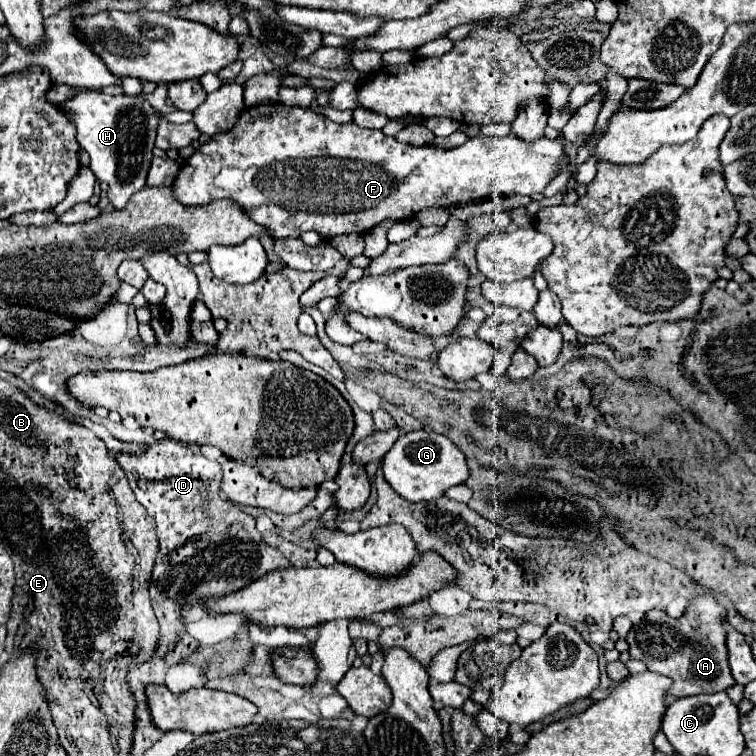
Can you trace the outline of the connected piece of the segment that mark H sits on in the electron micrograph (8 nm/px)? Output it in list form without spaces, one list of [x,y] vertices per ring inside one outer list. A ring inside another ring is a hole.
[[[74,87],[76,95],[66,99],[60,109],[62,113],[76,125],[78,133],[78,145],[90,155],[90,169],[96,175],[100,183],[108,185],[108,199],[116,207],[116,203],[128,203],[128,199],[146,187],[146,175],[152,161],[152,149],[154,149],[154,137],[158,127],[158,115],[154,113],[154,107],[146,101],[144,95],[130,97],[130,95],[106,95],[100,93],[100,89],[88,89],[88,87]]]

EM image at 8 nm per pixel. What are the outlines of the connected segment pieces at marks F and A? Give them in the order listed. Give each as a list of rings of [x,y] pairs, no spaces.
[[[274,103],[274,105],[260,105],[260,107],[244,109],[240,113],[240,119],[238,119],[238,123],[236,123],[236,127],[232,131],[216,135],[216,137],[210,137],[208,143],[200,145],[196,149],[196,153],[180,169],[180,173],[178,173],[176,181],[174,181],[174,195],[176,195],[176,199],[180,203],[186,203],[186,205],[208,205],[208,203],[212,203],[216,199],[230,199],[230,201],[238,203],[252,221],[256,221],[258,225],[268,229],[272,241],[286,239],[286,237],[300,237],[304,231],[316,231],[326,241],[330,241],[336,235],[348,235],[348,233],[366,235],[370,229],[374,229],[382,221],[402,221],[402,219],[406,221],[406,219],[412,219],[418,211],[428,209],[428,207],[452,207],[452,205],[484,199],[488,195],[514,195],[514,193],[534,195],[534,193],[542,193],[544,187],[556,177],[556,167],[564,157],[566,157],[564,147],[558,141],[550,141],[546,137],[540,139],[538,143],[522,143],[522,139],[514,139],[514,135],[500,137],[500,139],[488,139],[488,137],[478,135],[478,137],[472,137],[464,145],[454,147],[454,149],[440,149],[440,147],[434,147],[434,145],[414,147],[414,145],[408,145],[408,143],[400,143],[394,137],[386,137],[380,129],[358,127],[354,121],[338,125],[338,123],[330,121],[328,117],[324,117],[320,113],[314,113],[312,109],[288,107],[288,105],[282,105],[282,103]]]
[[[698,595],[690,599],[682,617],[668,617],[660,609],[652,609],[644,619],[634,625],[626,641],[630,645],[630,657],[640,659],[654,673],[670,677],[674,683],[668,691],[672,697],[688,697],[700,693],[720,693],[734,685],[734,677],[728,667],[726,649],[726,609],[716,603],[712,595]]]

